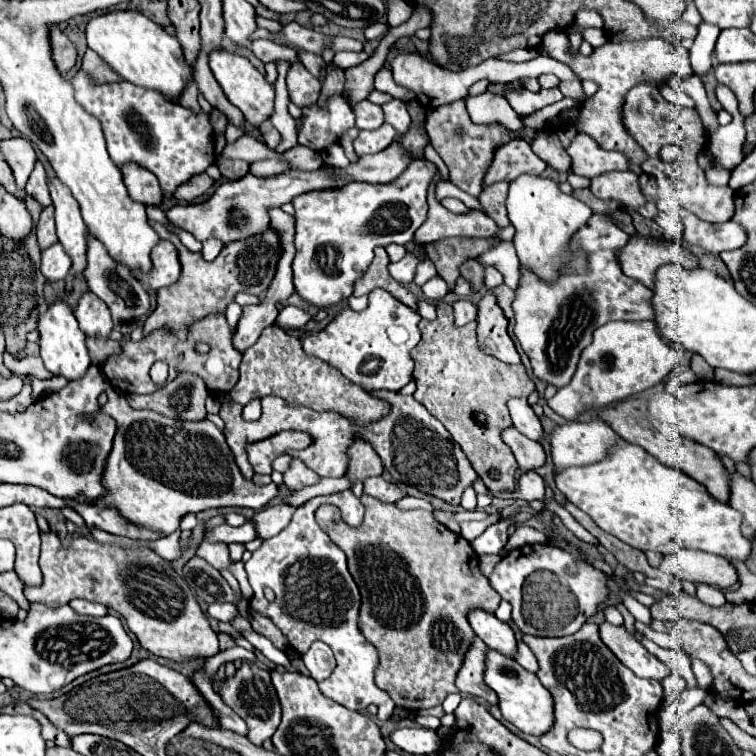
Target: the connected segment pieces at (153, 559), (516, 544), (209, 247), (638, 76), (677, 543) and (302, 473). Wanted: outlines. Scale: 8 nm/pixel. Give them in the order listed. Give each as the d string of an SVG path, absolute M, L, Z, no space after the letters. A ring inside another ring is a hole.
M50 530L42 534L40 570L44 584L40 588L24 588L28 602L40 602L48 608L64 606L72 598L104 604L126 618L142 648L174 662L218 654L218 636L204 618L190 586L150 548L128 550L88 538L76 538L70 548L62 548L56 532Z
M518 526L516 532L508 538L508 544L506 544L506 550L514 550L514 548L520 548L520 546L526 546L526 544L544 544L548 542L548 536L532 526Z
M210 238L210 240L206 240L206 242L204 242L202 256L204 256L206 260L214 260L214 258L220 254L220 250L222 250L222 244L220 244L220 242L216 242L214 238Z
M548 32L542 40L542 48L550 58L568 64L582 80L594 80L598 84L598 92L592 96L588 108L582 108L580 112L576 130L584 130L586 134L592 134L592 138L596 138L596 142L600 142L600 146L608 150L620 150L628 154L628 158L632 158L632 172L640 174L642 172L640 164L646 160L646 152L624 126L620 106L624 106L624 98L628 90L640 82L656 86L656 84L666 84L672 76L682 76L682 78L692 76L688 50L684 48L680 50L666 38L654 36L646 40L622 40L618 44L614 40L608 40L604 46L596 48L590 56L582 56L582 54L570 56L568 38L564 32Z
M626 440L620 442L616 450L612 450L612 458L604 462L596 462L592 466L562 470L560 474L556 474L554 480L558 490L574 506L584 510L604 532L620 538L622 542L638 550L654 550L660 554L672 554L674 548L698 548L710 554L724 556L726 560L740 560L740 562L746 562L746 558L752 552L752 544L740 532L740 524L742 524L740 512L712 498L712 494L708 494L708 490L702 484L692 480L682 470L660 464L644 448L630 444Z
M294 458L290 468L284 472L284 484L292 490L302 490L304 486L312 486L318 482L320 482L320 476L314 470L310 470L304 462L300 462L298 458Z

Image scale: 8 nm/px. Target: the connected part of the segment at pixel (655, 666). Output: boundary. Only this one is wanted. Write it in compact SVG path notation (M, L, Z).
M610 622L600 624L600 638L614 652L614 656L622 664L626 664L636 676L662 680L670 674L666 664L650 654L624 626L614 626Z

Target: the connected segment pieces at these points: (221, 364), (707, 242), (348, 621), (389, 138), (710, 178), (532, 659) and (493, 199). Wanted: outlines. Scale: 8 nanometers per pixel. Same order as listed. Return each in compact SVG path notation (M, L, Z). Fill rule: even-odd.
M212 314L212 318L204 318L204 320L196 322L196 326L192 326L192 330L188 332L186 342L180 342L180 340L172 338L172 334L168 334L168 330L156 330L150 336L142 338L140 342L122 340L122 354L120 356L110 356L102 364L102 372L108 376L110 384L114 388L118 388L122 394L152 394L160 388L160 386L154 386L150 376L148 376L148 370L156 360L162 360L170 366L168 382L172 382L180 372L188 372L188 374L194 374L194 376L202 378L206 388L210 390L210 394L218 396L220 392L226 392L228 388L236 386L238 366L240 366L242 354L232 346L232 332L228 328L228 322L226 322L224 314L216 314L216 316ZM198 342L206 342L210 346L210 350L206 354L196 352L194 346Z
M688 210L682 212L682 222L694 222L694 226L690 226L690 232L686 232L686 238L692 238L694 242L690 244L700 246L706 252L720 254L724 250L734 250L736 246L744 244L744 228L736 226L736 222L712 224L700 220Z
M352 490L312 498L300 506L294 512L292 522L280 534L264 540L264 544L246 562L248 580L254 590L250 608L270 618L286 636L288 646L298 654L304 654L314 640L326 642L336 656L336 670L322 682L320 690L352 710L364 710L368 704L376 704L378 720L384 722L394 710L394 700L388 692L376 686L374 672L378 668L378 650L360 634L358 616L362 600L348 570L346 556L314 520L314 512L322 504L334 504L342 512L342 520L350 520L350 526L360 526L364 518L364 506ZM264 588L274 590L274 604L264 598Z
M382 124L378 130L360 130L360 136L354 140L354 150L358 156L376 154L392 144L396 138L396 130L390 124Z
M712 167L705 175L707 181L714 186L726 186L728 184L728 178L730 178L730 172L728 170L716 170Z
M520 640L518 642L518 654L516 654L516 662L522 666L522 668L526 668L528 672L538 672L538 662L536 662L536 656L532 654L532 650Z
M496 182L496 186L488 186L488 190L482 190L478 198L484 212L498 224L498 228L506 228L510 224L506 214L506 194L508 182Z

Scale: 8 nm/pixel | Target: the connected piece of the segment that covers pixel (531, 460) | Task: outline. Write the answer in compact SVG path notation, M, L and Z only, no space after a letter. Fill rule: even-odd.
M514 428L504 430L502 438L512 448L514 456L516 456L516 462L522 468L522 472L536 470L536 468L540 468L546 462L546 452L544 452L540 442L532 442L530 438L524 438Z

